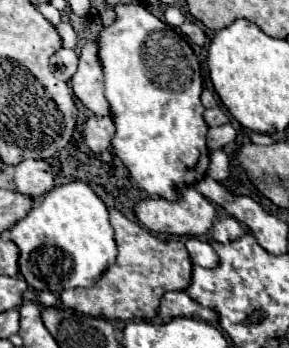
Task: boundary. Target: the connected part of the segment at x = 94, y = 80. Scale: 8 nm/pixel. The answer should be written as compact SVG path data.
M90 41L84 45L78 71L70 79L74 95L82 101L84 107L88 107L94 115L108 115L110 105L104 97L104 77L102 77L102 67L96 57L98 53L98 43Z

